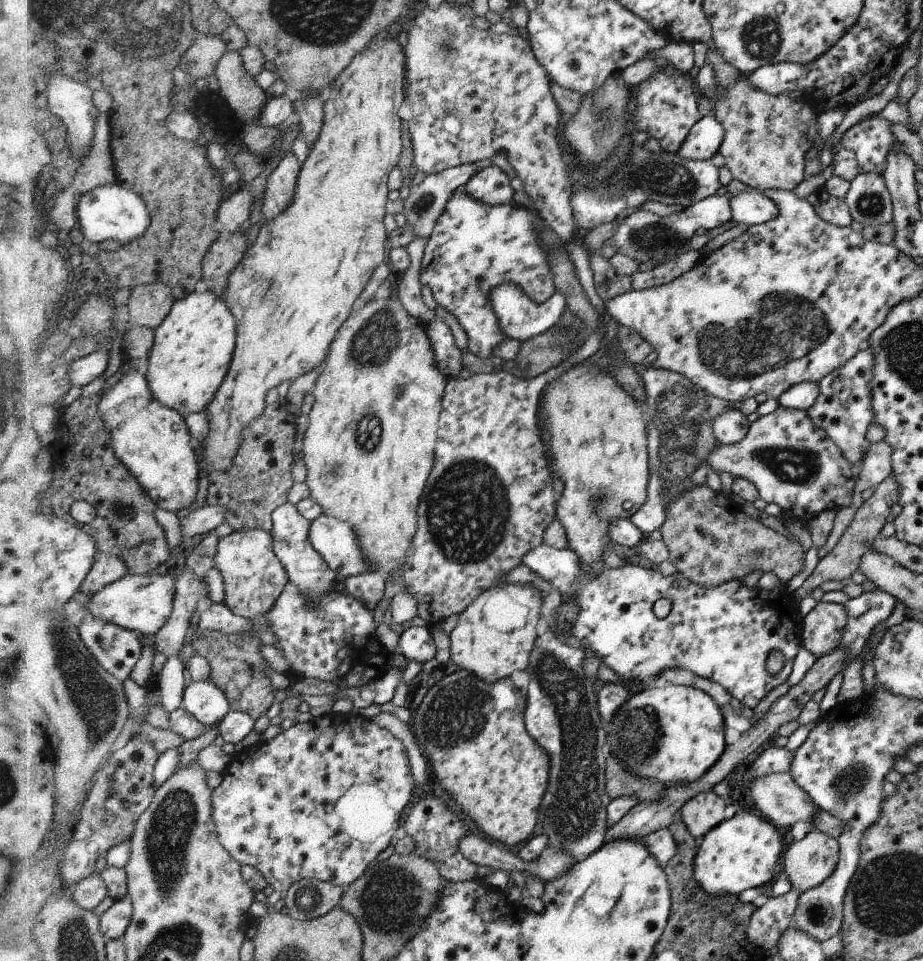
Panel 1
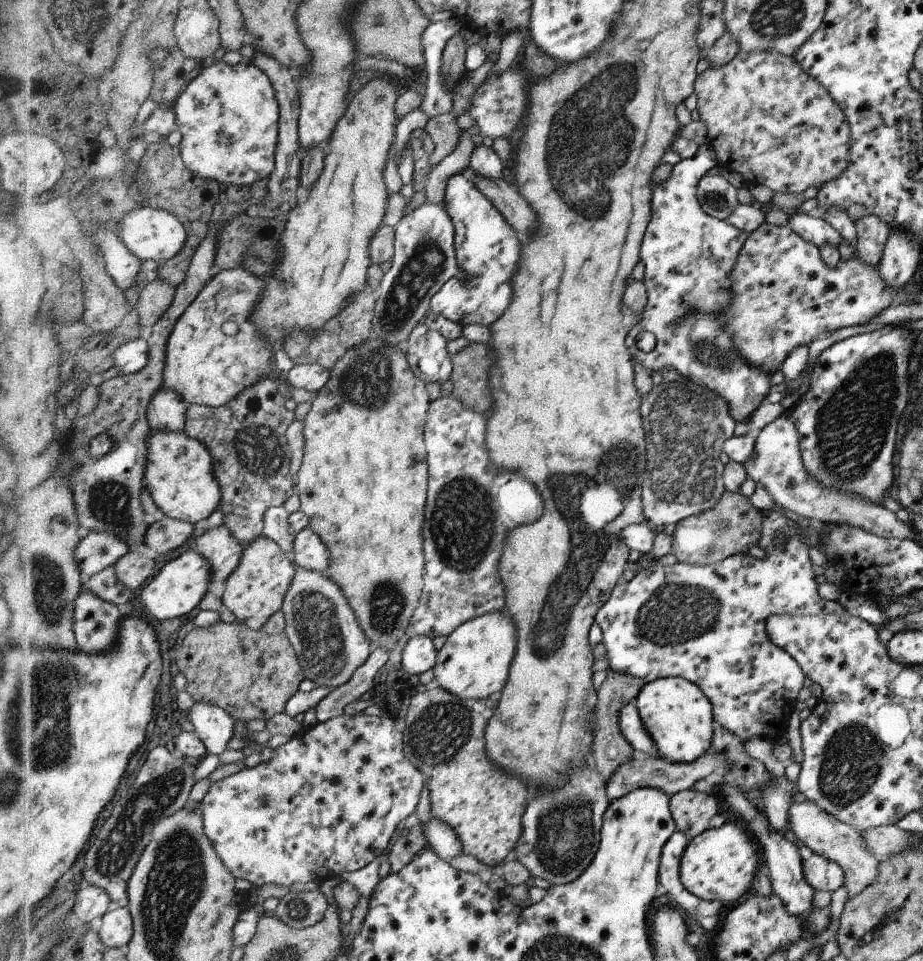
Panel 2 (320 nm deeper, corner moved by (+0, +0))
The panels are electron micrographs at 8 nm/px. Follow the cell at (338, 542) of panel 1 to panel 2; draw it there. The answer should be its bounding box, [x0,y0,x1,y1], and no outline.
[290,526,333,572]

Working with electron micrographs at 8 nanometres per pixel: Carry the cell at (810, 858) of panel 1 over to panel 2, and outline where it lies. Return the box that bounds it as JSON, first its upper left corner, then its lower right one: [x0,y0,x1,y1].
[802,854,845,893]

